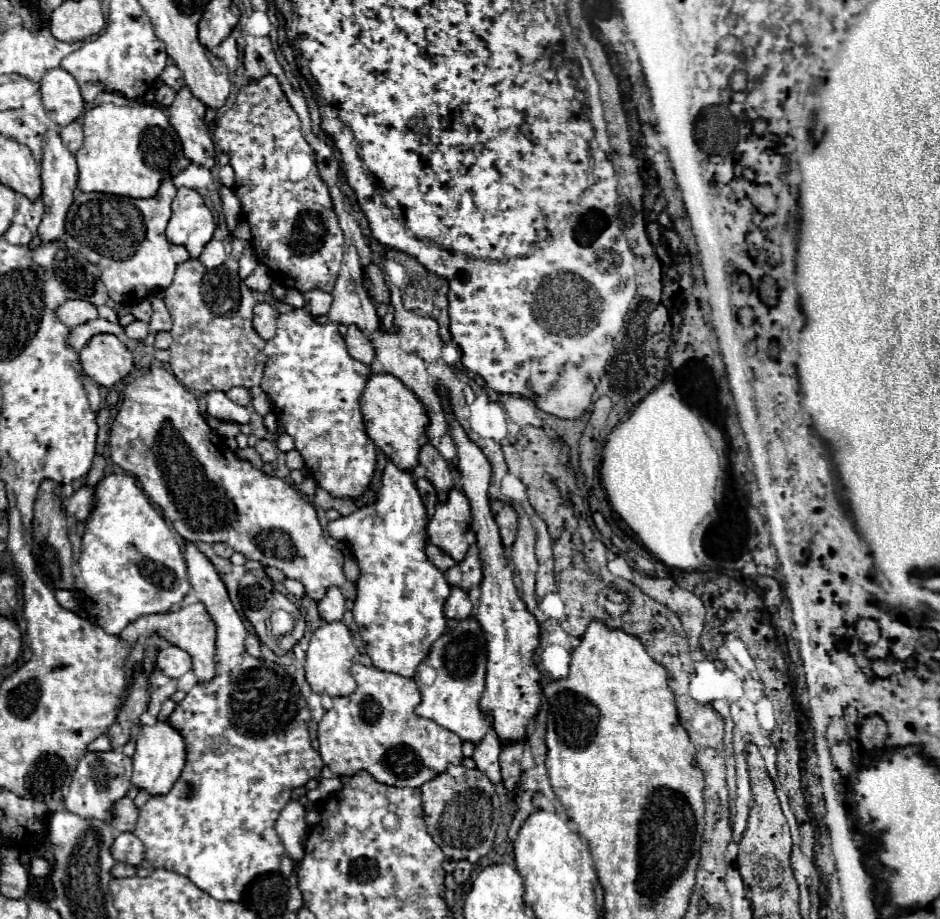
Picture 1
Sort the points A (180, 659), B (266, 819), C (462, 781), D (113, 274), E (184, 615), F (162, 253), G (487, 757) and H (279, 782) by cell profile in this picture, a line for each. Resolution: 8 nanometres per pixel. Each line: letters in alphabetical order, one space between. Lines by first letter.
A
B H
C
D F
E
G

